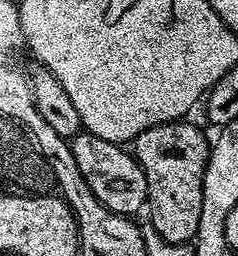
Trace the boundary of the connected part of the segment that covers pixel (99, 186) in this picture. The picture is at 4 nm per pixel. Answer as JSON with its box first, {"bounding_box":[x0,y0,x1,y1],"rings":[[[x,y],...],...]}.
{"bounding_box":[69,131,147,215],"rings":[[[79,131],[69,138],[72,159],[76,159],[76,167],[80,167],[80,175],[88,183],[92,195],[101,205],[111,209],[113,213],[134,215],[138,208],[147,204],[146,176],[141,165],[129,152],[126,153],[121,144],[105,141],[96,135]]]}

